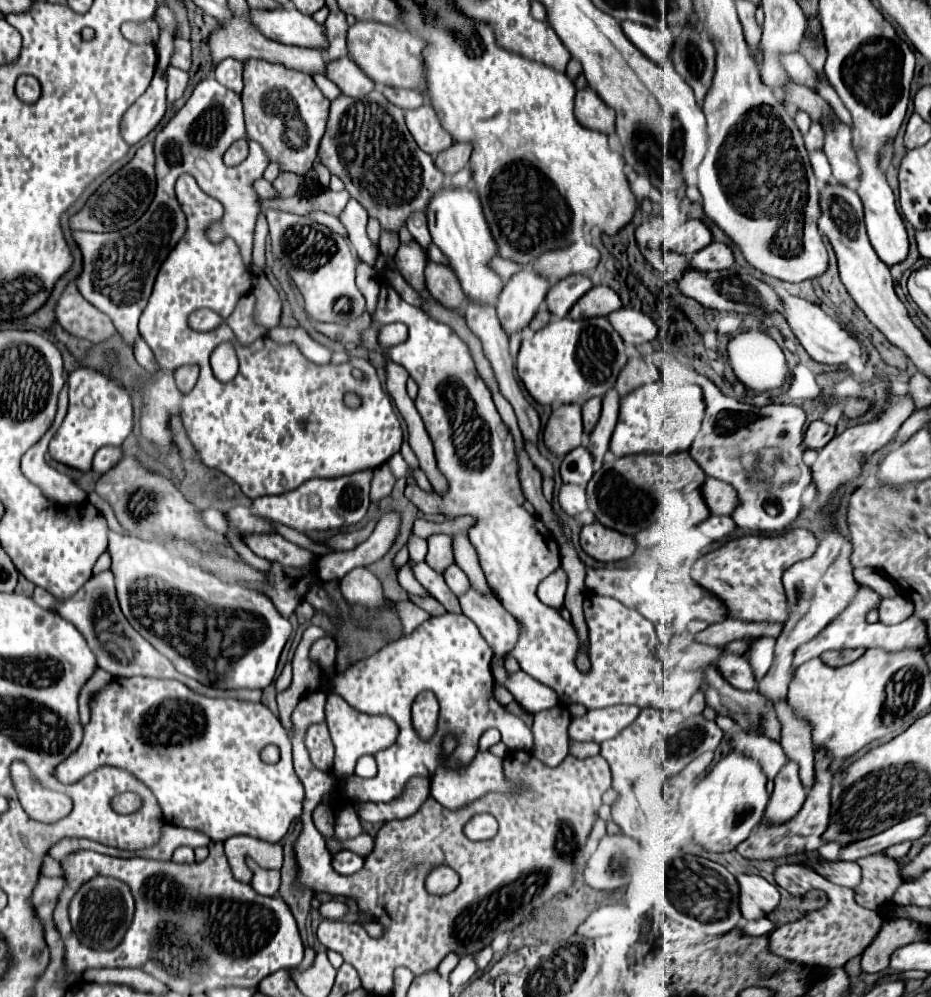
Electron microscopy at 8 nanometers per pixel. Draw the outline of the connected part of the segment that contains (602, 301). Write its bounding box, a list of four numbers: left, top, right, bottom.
[570,287,622,319]

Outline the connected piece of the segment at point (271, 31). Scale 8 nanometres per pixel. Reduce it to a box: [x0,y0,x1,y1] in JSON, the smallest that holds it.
[250,7,326,49]

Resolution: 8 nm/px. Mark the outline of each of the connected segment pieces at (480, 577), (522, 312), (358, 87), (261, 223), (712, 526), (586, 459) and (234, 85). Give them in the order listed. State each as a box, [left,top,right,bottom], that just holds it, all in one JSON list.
[[454,535,492,595],[496,269,550,335],[326,57,374,97],[254,213,268,269],[698,515,736,539],[560,447,594,485],[214,58,243,93]]

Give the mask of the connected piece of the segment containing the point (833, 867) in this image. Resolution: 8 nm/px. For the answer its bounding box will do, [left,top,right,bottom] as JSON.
[814,861,862,889]

